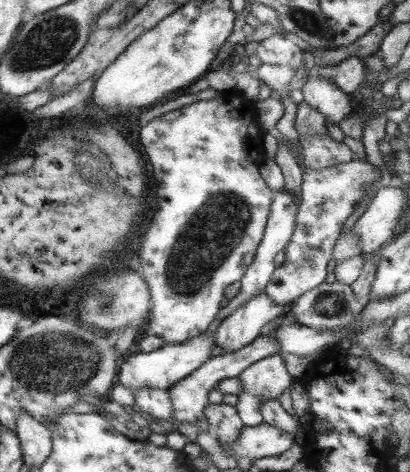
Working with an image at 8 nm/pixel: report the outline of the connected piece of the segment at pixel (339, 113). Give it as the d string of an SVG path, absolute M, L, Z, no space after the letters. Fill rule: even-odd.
M314 77L300 84L305 105L323 115L325 123L337 124L351 116L353 109L349 97L334 83L322 77Z

